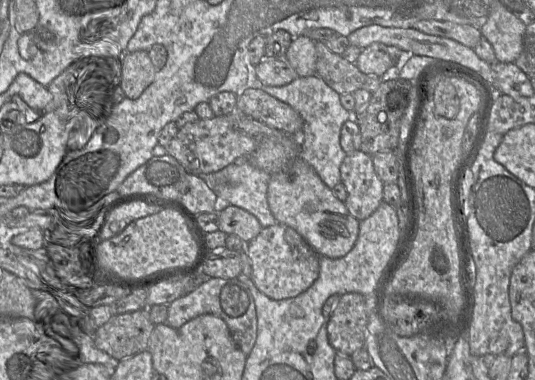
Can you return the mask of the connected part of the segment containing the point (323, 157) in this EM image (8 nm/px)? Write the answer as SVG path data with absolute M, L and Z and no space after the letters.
M252 72L252 83L246 87L264 90L269 95L288 104L303 119L300 157L319 175L331 190L341 182L340 166L347 155L340 144L342 125L353 117L340 102L340 94L333 90L321 77L312 75L298 77L291 83L276 87L262 85Z

